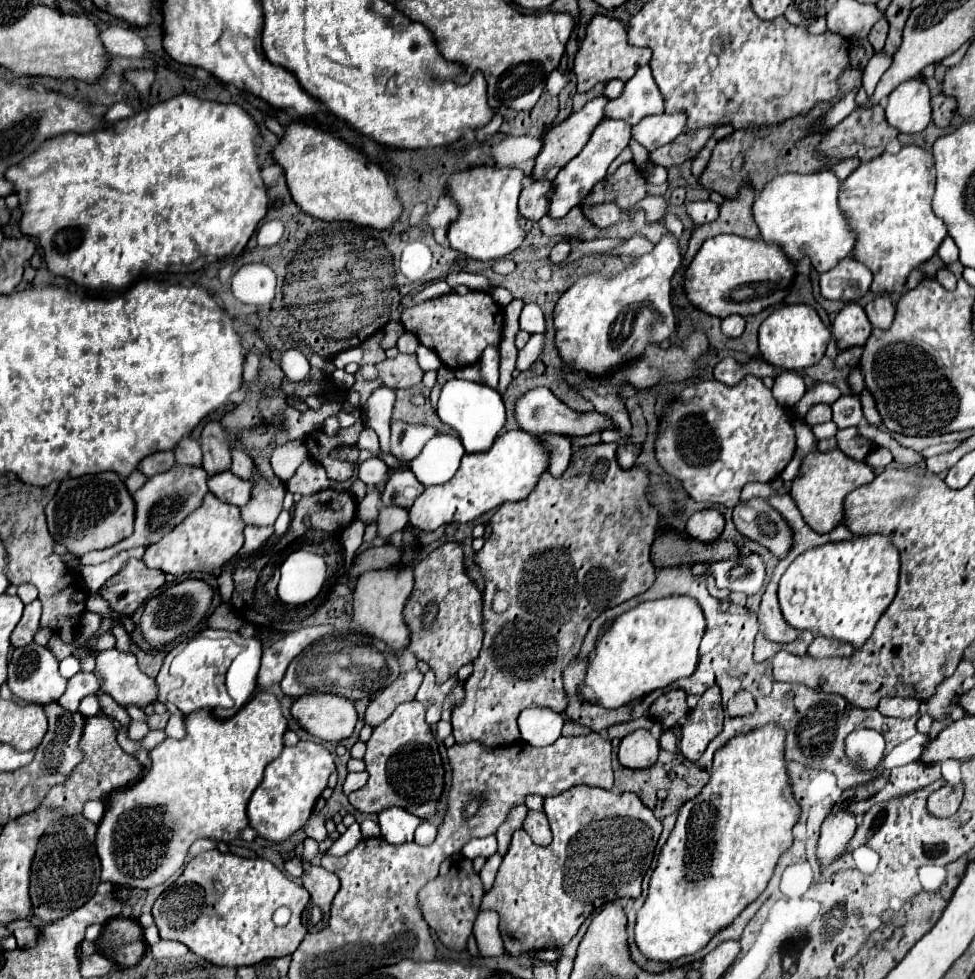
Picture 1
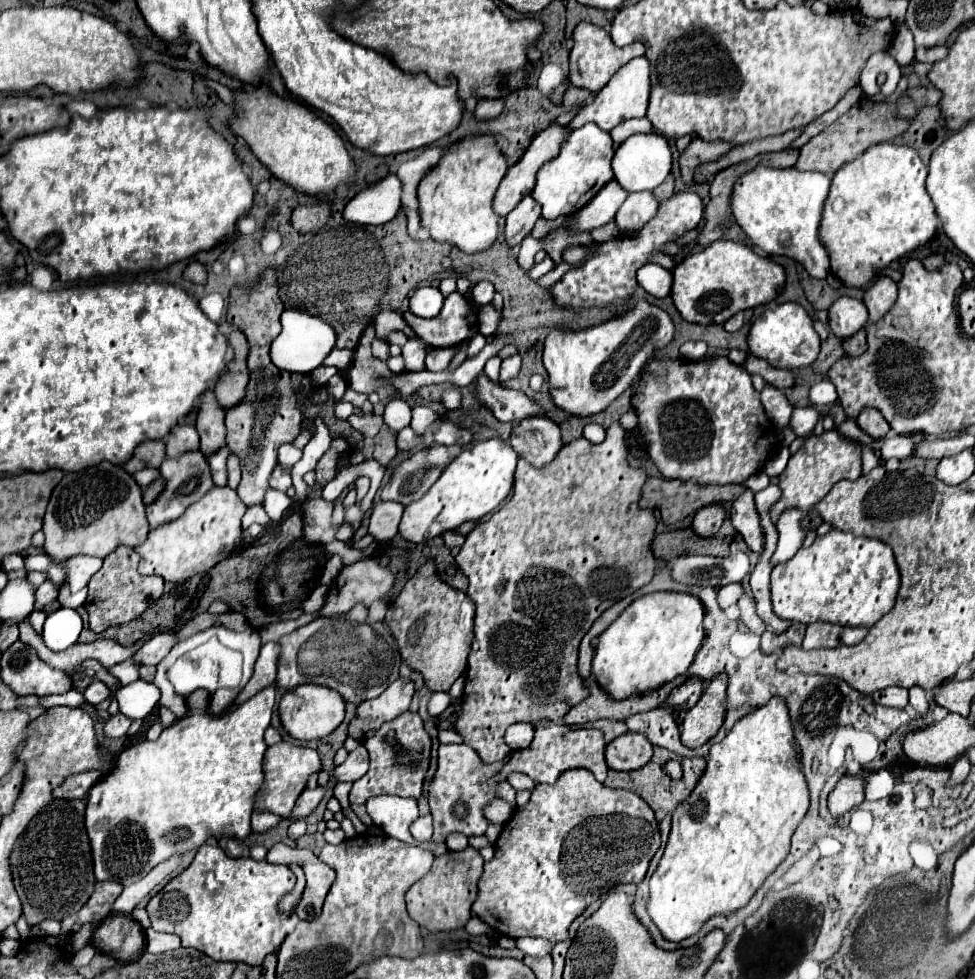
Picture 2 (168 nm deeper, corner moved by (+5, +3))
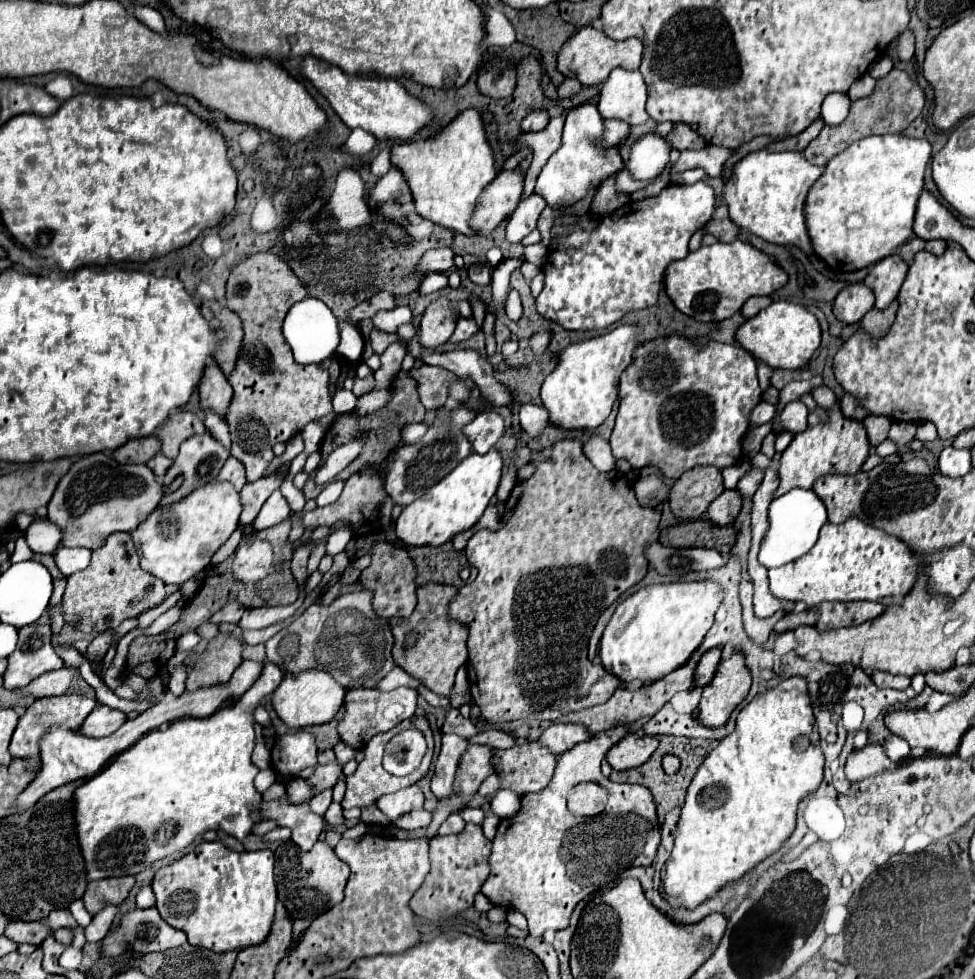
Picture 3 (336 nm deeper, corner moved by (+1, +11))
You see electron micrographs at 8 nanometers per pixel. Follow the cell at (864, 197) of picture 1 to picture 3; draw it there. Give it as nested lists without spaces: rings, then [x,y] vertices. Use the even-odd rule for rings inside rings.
[[[904,134],[868,136],[834,156],[826,164],[818,184],[814,184],[814,188],[810,190],[810,200],[806,202],[806,226],[810,228],[810,238],[814,240],[814,252],[834,272],[854,272],[868,264],[880,262],[910,238],[914,238],[912,224],[918,198],[924,190],[924,172],[928,160],[928,140],[908,138]]]

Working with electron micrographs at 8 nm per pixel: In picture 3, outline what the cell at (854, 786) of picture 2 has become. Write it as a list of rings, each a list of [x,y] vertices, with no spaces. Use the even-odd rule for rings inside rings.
[[[866,744],[862,750],[856,750],[848,756],[844,772],[848,782],[856,784],[870,776],[882,774],[890,768],[890,758],[884,754],[880,744]]]

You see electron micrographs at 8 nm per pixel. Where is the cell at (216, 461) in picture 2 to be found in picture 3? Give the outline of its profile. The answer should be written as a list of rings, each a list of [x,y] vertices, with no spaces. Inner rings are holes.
[[[206,412],[206,414],[204,414],[204,424],[206,424],[206,430],[208,430],[226,450],[230,450],[232,440],[230,440],[230,432],[228,432],[226,420],[222,420],[220,416],[214,416],[214,412]]]

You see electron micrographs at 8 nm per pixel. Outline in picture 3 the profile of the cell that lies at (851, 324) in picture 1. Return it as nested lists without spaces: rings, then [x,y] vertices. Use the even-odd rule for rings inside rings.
[[[864,284],[846,286],[834,300],[834,316],[844,324],[856,324],[874,306],[874,294]]]

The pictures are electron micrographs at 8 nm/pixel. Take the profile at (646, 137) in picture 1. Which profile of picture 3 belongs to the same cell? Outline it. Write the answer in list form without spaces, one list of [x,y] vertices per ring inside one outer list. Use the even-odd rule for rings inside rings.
[[[606,120],[604,122],[606,128],[606,144],[620,144],[624,138],[630,136],[630,124],[628,122],[620,122],[620,120]]]

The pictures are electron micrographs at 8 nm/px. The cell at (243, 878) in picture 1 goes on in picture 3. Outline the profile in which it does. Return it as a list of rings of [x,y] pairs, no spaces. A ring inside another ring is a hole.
[[[202,842],[194,852],[164,866],[152,880],[156,908],[174,928],[186,932],[188,942],[212,952],[242,950],[262,944],[274,924],[276,880],[274,852],[232,852],[222,842]]]

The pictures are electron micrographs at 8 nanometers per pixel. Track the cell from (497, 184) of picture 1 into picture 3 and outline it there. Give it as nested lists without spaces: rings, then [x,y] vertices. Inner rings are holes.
[[[470,108],[458,114],[436,138],[394,146],[392,164],[402,170],[414,196],[416,212],[422,218],[464,236],[476,236],[476,230],[470,226],[470,218],[480,194],[496,178],[494,150],[476,110]]]

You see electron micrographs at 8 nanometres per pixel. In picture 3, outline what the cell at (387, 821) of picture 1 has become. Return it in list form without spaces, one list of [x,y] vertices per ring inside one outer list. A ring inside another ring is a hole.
[[[414,784],[410,788],[404,788],[404,790],[398,790],[394,794],[388,794],[388,796],[380,796],[376,806],[390,818],[390,820],[398,820],[400,816],[412,812],[412,810],[418,810],[422,808],[424,804],[424,794],[422,790]]]

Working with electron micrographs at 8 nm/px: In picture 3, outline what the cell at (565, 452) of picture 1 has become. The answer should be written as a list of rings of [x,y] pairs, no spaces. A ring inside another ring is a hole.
[[[524,404],[520,408],[520,428],[530,438],[538,438],[548,426],[550,426],[550,418],[546,408],[532,406],[532,404]]]

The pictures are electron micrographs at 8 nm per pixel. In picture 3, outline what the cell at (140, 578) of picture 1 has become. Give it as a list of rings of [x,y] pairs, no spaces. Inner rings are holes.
[[[114,532],[102,548],[92,552],[90,568],[68,578],[62,606],[70,624],[76,624],[84,632],[102,632],[162,604],[164,598],[164,582],[140,568],[132,536],[128,532]]]

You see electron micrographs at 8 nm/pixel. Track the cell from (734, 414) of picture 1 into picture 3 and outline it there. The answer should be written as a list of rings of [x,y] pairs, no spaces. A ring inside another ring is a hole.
[[[670,336],[670,338],[658,338],[658,340],[650,340],[644,342],[640,348],[636,348],[634,356],[632,356],[632,364],[630,368],[626,368],[626,372],[622,374],[620,380],[620,410],[616,416],[616,426],[612,430],[610,436],[610,446],[612,446],[612,454],[614,458],[624,458],[632,464],[632,468],[644,468],[648,464],[658,466],[668,478],[678,478],[682,476],[686,470],[702,464],[702,466],[716,466],[718,470],[724,470],[736,462],[742,460],[742,438],[750,426],[750,414],[756,408],[756,404],[760,404],[762,400],[762,390],[758,386],[758,378],[756,378],[756,362],[752,358],[750,352],[746,352],[744,348],[736,346],[736,344],[724,344],[724,342],[716,342],[710,340],[704,348],[696,348],[692,344],[692,340],[680,338],[680,336]]]

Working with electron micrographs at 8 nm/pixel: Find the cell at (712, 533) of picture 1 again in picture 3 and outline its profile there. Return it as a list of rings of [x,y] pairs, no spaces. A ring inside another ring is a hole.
[[[724,490],[706,510],[708,514],[708,520],[714,522],[714,524],[720,524],[720,526],[726,526],[726,524],[732,524],[734,518],[738,516],[740,512],[740,506],[742,506],[742,498],[738,496],[736,490]]]

